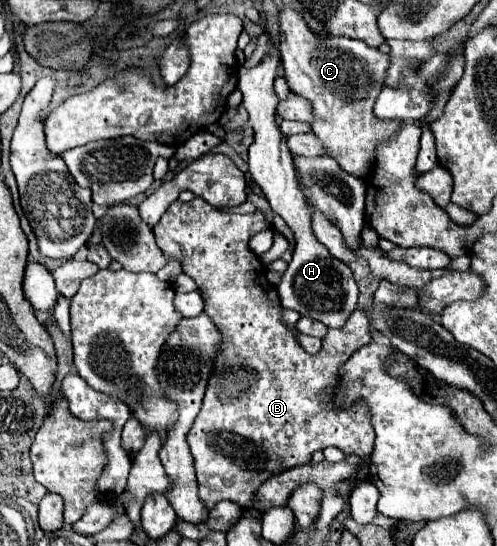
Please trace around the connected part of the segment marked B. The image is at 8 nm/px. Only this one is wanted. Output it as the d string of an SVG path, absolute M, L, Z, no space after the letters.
M195 197L191 203L175 201L153 227L157 245L165 255L179 261L183 273L195 281L205 301L205 313L221 333L221 351L217 361L213 361L213 375L207 383L203 407L187 435L187 443L195 459L199 499L207 509L213 509L219 501L233 501L243 509L251 509L253 495L265 479L309 463L311 455L319 449L337 447L345 455L357 457L367 457L373 451L375 431L371 427L367 405L357 403L349 407L349 411L327 411L321 399L321 391L337 381L339 367L359 347L371 343L369 319L365 317L365 311L355 309L343 329L331 329L331 333L325 335L321 353L305 353L297 341L297 333L281 321L283 307L277 291L265 277L265 265L257 261L257 255L249 249L249 239L265 229L267 221L261 211L255 211L253 215L221 213L201 197Z

